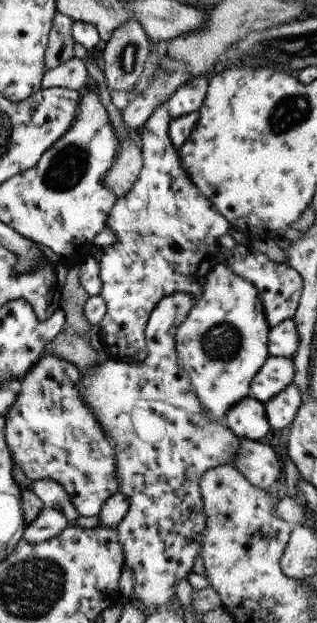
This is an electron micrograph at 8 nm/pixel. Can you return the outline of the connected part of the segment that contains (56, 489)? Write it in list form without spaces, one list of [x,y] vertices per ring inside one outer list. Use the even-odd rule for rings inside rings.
[[[54,479],[34,480],[32,482],[32,491],[42,500],[46,508],[62,512],[69,521],[78,519],[79,515],[74,504],[70,501],[70,494],[66,493],[64,487]]]

